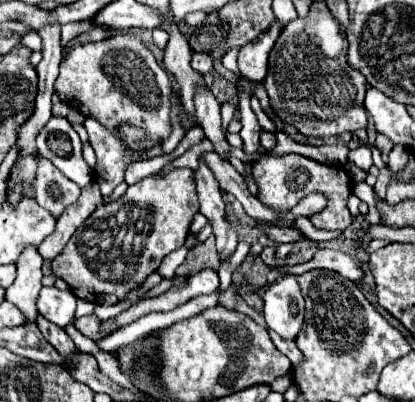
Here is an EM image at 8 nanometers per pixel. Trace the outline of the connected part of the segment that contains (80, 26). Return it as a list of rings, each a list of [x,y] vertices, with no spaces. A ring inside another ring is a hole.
[[[91,19],[67,23],[60,27],[60,45],[64,47],[70,39],[74,39],[80,33],[87,33],[93,29],[94,24]]]

